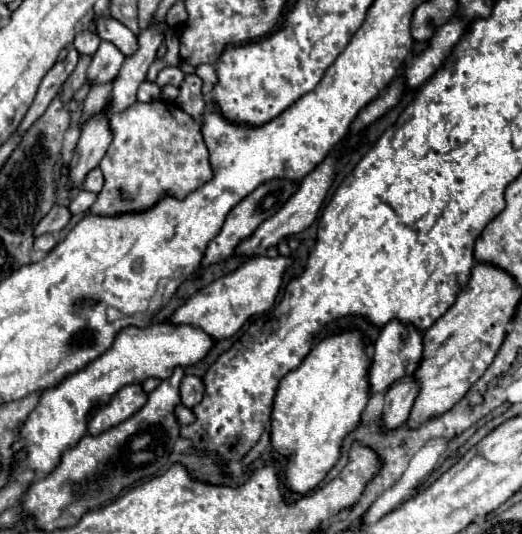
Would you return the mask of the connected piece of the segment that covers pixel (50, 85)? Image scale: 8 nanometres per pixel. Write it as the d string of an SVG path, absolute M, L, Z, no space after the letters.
M69 48L67 58L61 60L61 62L57 62L57 64L45 74L45 78L43 78L43 82L41 82L41 86L39 86L39 92L37 92L37 96L35 96L35 100L33 100L29 112L25 114L25 118L23 118L23 122L21 122L19 130L17 130L19 134L25 132L25 130L45 112L45 108L51 104L51 100L53 100L55 94L61 90L61 86L65 84L65 80L69 78L69 74L73 72L75 66L77 66L77 50L75 50L75 48Z

